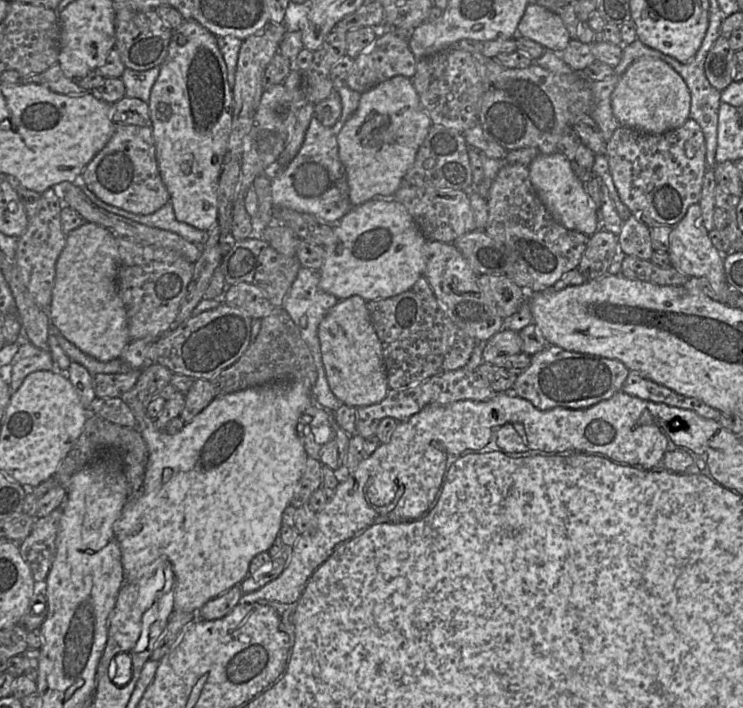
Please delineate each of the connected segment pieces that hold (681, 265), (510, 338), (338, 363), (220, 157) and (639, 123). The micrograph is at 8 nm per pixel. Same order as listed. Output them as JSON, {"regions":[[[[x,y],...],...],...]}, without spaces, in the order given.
{"regions":[[[[699,204],[691,205],[684,218],[672,228],[668,255],[670,265],[689,278],[705,277],[711,284],[723,284],[726,281],[724,256],[709,239],[709,232],[702,224]]],[[[501,329],[486,343],[483,362],[508,369],[510,359],[522,352],[522,340],[518,332]]],[[[358,295],[339,300],[318,326],[322,362],[329,387],[347,406],[359,408],[382,401],[389,390],[383,349],[367,301]]],[[[184,20],[172,31],[168,54],[151,89],[150,127],[162,181],[169,193],[176,219],[201,231],[218,223],[218,180],[227,154],[232,125],[233,93],[217,37],[195,20]]],[[[651,56],[636,59],[611,94],[611,107],[620,125],[648,134],[663,134],[689,119],[691,95],[684,79],[665,61]]]]}

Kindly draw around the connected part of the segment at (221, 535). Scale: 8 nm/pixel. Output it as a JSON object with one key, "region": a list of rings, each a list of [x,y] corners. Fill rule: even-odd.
{"region":[[[302,382],[274,383],[217,396],[204,410],[189,423],[185,423],[183,428],[175,434],[168,434],[165,430],[158,429],[154,420],[147,415],[142,402],[134,395],[127,392],[122,395],[122,399],[131,409],[136,420],[136,430],[141,433],[147,446],[143,492],[140,496],[128,500],[120,517],[113,525],[114,535],[121,549],[125,582],[133,579],[158,559],[163,558],[171,562],[174,575],[174,611],[197,613],[209,600],[221,595],[233,586],[239,585],[249,575],[251,560],[257,554],[268,551],[275,538],[280,535],[282,514],[291,503],[308,457],[297,434],[297,425],[302,415],[313,403],[312,388]],[[165,468],[170,468],[173,471],[171,479],[167,482],[163,482],[162,479]]]}

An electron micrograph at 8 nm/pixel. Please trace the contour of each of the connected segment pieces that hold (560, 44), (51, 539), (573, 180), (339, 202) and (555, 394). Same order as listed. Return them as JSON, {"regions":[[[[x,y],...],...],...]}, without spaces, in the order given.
{"regions":[[[[530,3],[518,23],[517,36],[529,38],[546,50],[556,53],[562,52],[571,40],[558,14],[541,5]]],[[[62,508],[36,519],[31,533],[19,544],[21,556],[31,569],[36,582],[44,582],[56,553],[56,538],[60,531]]],[[[557,151],[546,155],[539,153],[530,165],[529,178],[540,200],[551,217],[567,229],[581,232],[588,237],[602,229],[602,215],[587,194],[583,182],[575,175],[572,162]]],[[[347,85],[336,89],[342,102],[342,113],[337,123],[329,128],[322,125],[316,116],[311,118],[309,127],[305,134],[304,142],[293,160],[283,168],[272,168],[273,178],[271,179],[271,196],[273,207],[284,207],[300,213],[310,214],[324,222],[340,220],[345,214],[351,211],[354,206],[349,199],[349,186],[344,166],[339,159],[338,134],[347,120],[358,108],[361,94],[352,90]]],[[[548,345],[542,351],[531,356],[530,365],[517,376],[512,393],[539,410],[550,410],[556,407],[568,409],[585,409],[622,392],[622,386],[629,369],[619,360],[601,356],[565,350],[559,346]]]]}

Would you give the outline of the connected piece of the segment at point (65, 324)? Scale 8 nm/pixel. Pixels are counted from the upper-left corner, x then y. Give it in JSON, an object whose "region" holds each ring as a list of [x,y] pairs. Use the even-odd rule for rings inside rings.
{"region":[[[85,222],[66,237],[65,247],[56,262],[55,280],[50,304],[50,319],[61,334],[82,352],[101,362],[120,358],[131,341],[127,311],[117,287],[119,251],[116,237],[106,228]]]}

